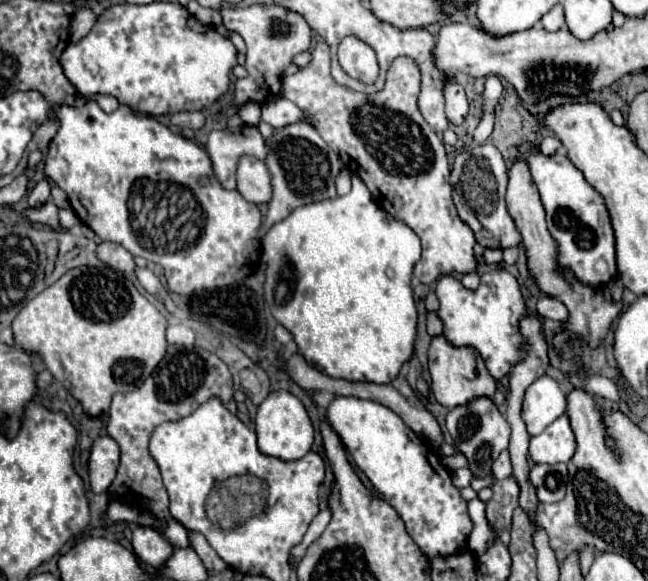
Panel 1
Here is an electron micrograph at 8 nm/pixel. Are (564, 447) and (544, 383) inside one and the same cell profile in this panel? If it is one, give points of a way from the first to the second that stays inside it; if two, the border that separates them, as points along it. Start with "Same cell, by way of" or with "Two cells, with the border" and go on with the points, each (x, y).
Two cells, with the border (531, 437), (541, 434), (550, 424), (552, 424), (552, 422), (554, 422), (554, 420), (557, 420), (560, 416), (562, 416), (562, 414), (565, 413)

